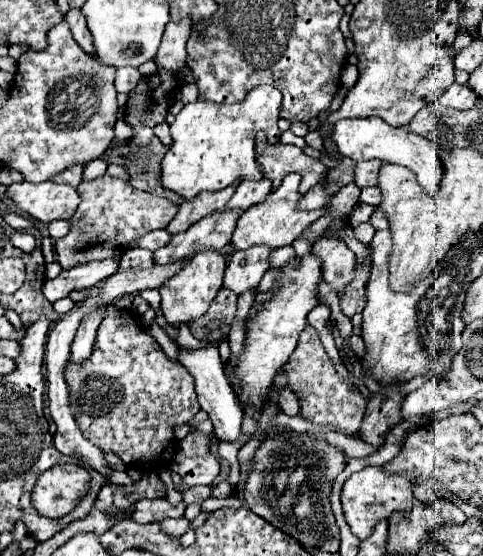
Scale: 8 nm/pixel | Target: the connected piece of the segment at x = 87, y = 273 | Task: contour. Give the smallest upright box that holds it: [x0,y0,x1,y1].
[42,260,118,302]

